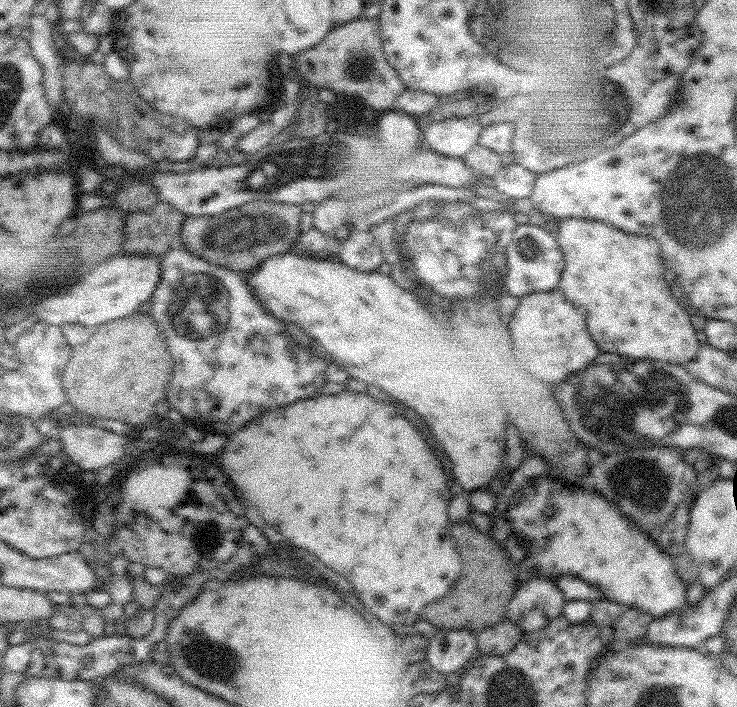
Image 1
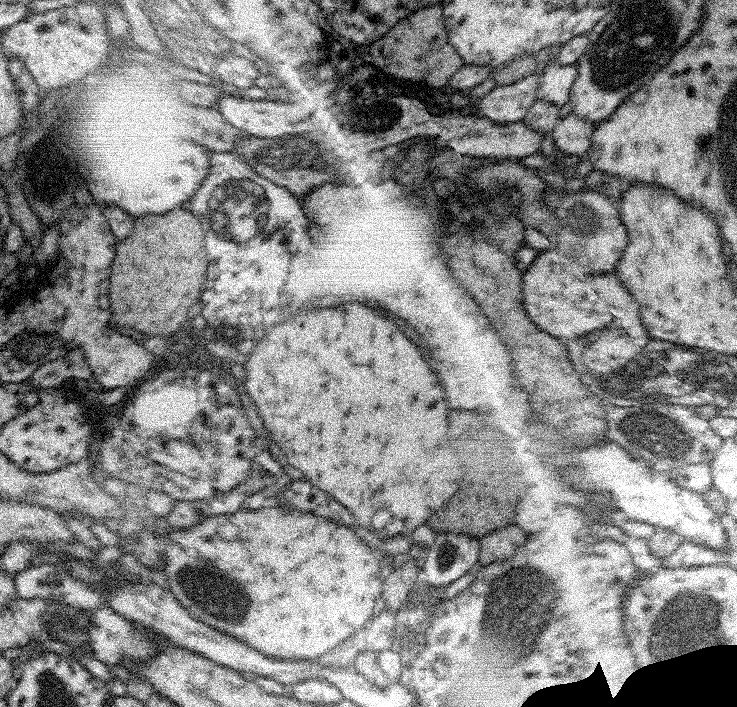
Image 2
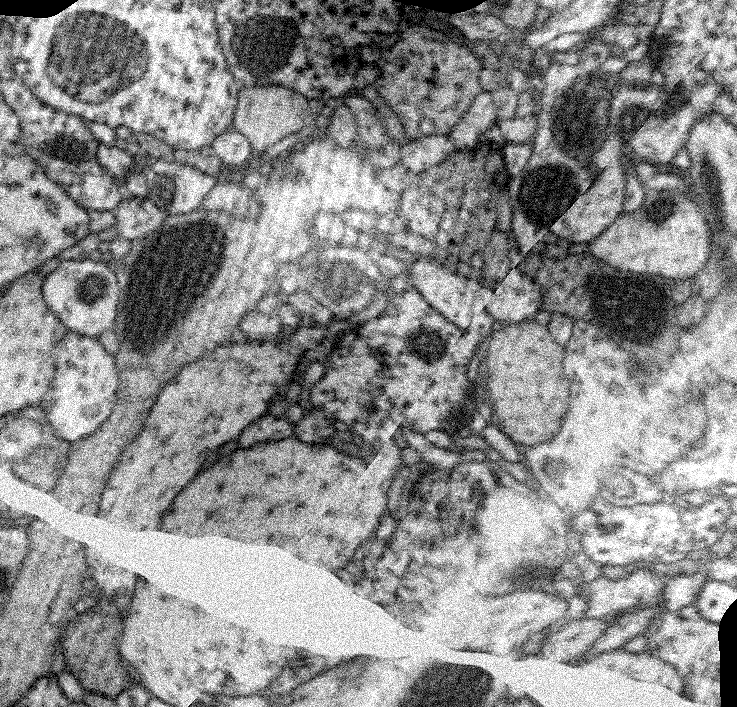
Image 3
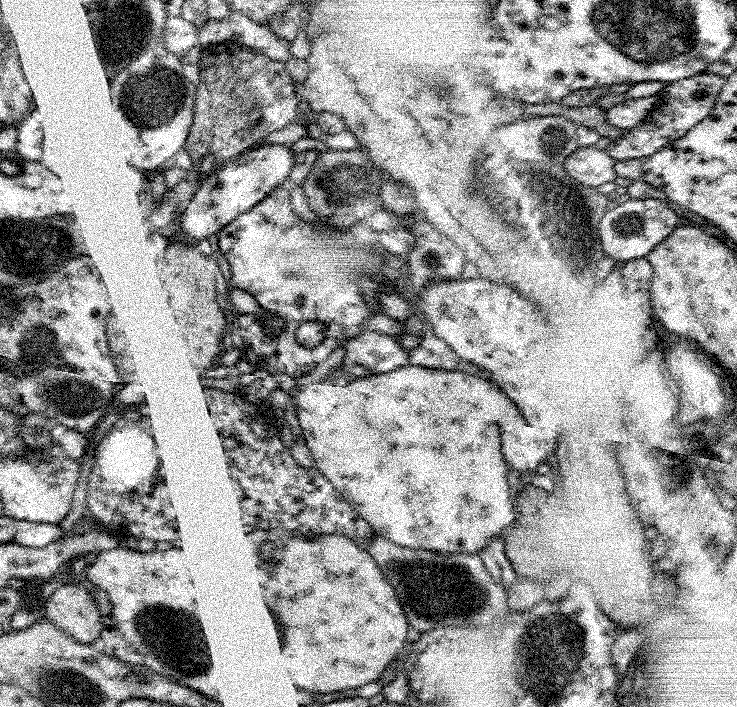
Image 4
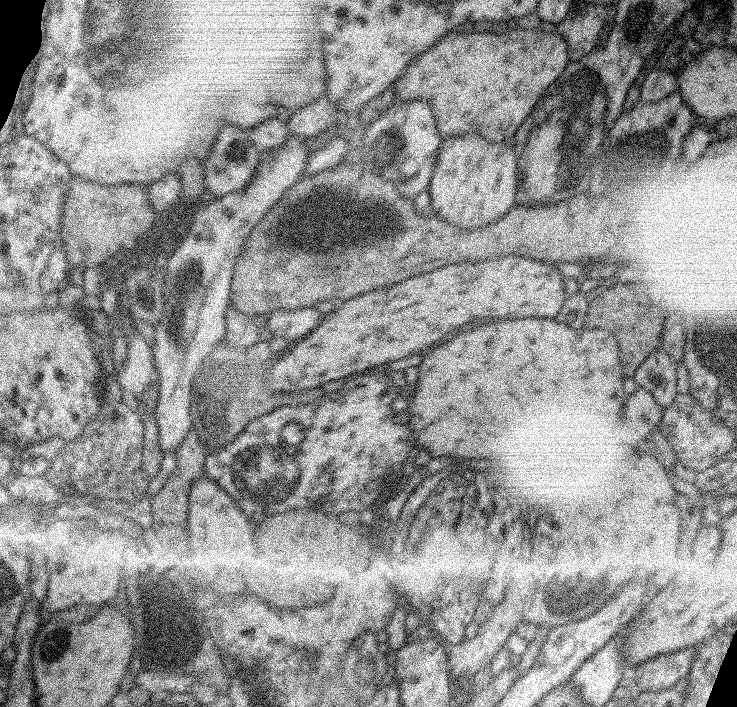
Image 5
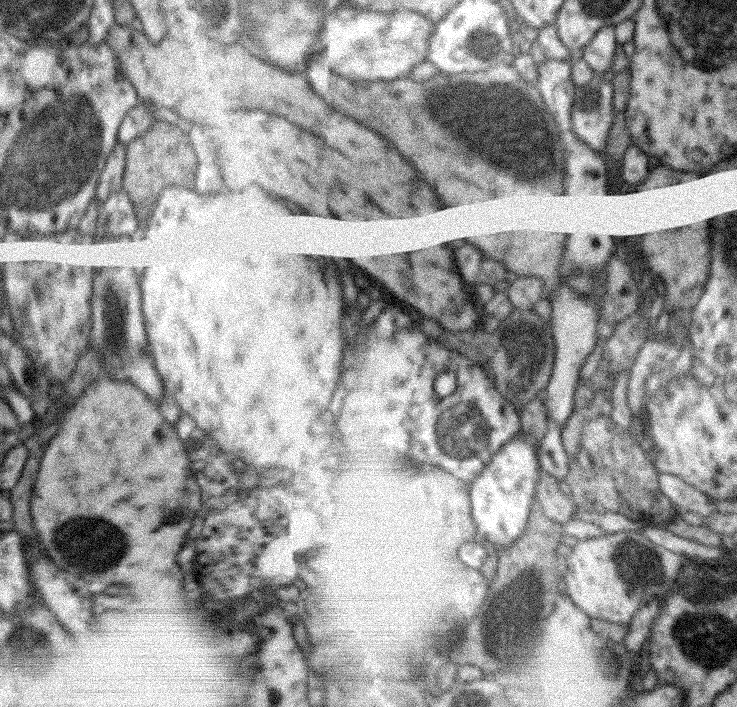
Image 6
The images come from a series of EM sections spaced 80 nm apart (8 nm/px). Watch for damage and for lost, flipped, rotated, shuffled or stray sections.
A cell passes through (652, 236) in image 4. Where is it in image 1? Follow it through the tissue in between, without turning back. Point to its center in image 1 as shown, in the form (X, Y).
(534, 260)

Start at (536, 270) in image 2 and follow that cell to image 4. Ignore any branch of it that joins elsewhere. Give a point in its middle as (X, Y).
(619, 308)

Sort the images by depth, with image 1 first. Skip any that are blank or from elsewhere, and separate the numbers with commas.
1, 2, 5, 6, 3, 4

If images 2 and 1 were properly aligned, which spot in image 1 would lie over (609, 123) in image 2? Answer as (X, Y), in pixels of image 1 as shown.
(553, 178)

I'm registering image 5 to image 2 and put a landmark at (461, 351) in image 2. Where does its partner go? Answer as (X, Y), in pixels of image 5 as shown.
(506, 298)

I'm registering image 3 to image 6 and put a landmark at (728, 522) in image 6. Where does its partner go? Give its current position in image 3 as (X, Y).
(504, 87)

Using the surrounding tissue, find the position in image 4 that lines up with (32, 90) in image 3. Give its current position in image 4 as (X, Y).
(712, 61)

